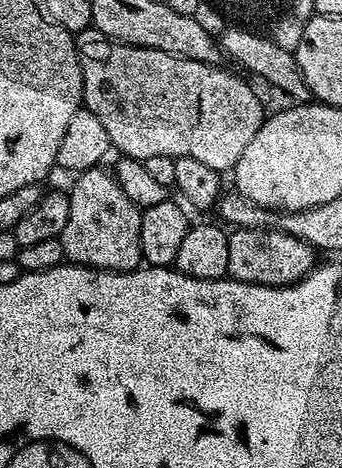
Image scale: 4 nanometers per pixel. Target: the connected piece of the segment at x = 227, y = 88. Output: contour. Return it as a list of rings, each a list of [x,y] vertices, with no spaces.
[[[88,27],[78,34],[77,48],[81,71],[83,72],[83,105],[89,111],[93,111],[93,115],[97,115],[97,120],[104,125],[106,133],[109,134],[112,146],[116,150],[120,149],[120,154],[123,157],[132,157],[134,161],[153,159],[153,155],[169,155],[173,158],[188,157],[189,159],[197,159],[201,163],[205,163],[205,167],[213,167],[220,171],[226,171],[226,169],[231,171],[234,170],[237,159],[241,159],[241,151],[245,151],[245,147],[249,147],[249,142],[253,140],[253,135],[257,135],[257,131],[265,120],[265,112],[263,113],[263,105],[259,102],[258,95],[238,77],[238,75],[240,76],[238,72],[235,72],[236,74],[230,73],[229,70],[222,69],[222,64],[210,65],[197,59],[174,57],[172,53],[166,53],[165,51],[146,49],[136,45],[121,45],[118,41],[104,37],[94,27]]]

